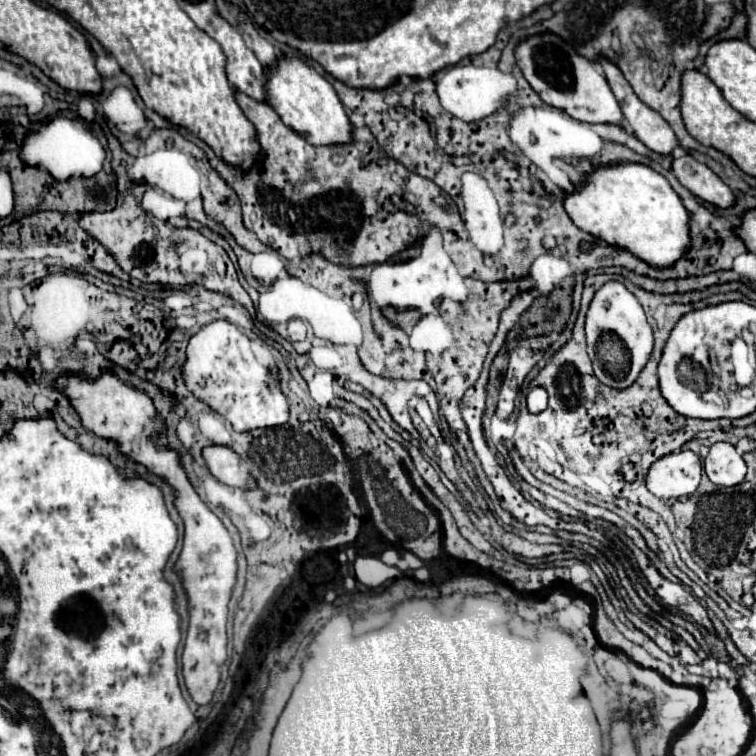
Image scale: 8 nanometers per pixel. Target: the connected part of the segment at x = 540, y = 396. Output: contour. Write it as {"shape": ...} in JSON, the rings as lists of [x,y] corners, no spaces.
{"shape":[[[534,387],[530,393],[528,393],[528,409],[532,413],[540,413],[542,409],[546,409],[546,401],[548,401],[548,395],[542,387]]]}

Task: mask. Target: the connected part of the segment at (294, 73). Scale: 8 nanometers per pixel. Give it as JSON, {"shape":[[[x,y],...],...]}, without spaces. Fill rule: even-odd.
{"shape":[[[290,57],[280,61],[276,69],[266,71],[266,75],[268,103],[294,133],[302,137],[310,135],[310,139],[306,139],[310,145],[344,145],[346,137],[352,137],[352,123],[338,93],[314,67],[298,57]]]}

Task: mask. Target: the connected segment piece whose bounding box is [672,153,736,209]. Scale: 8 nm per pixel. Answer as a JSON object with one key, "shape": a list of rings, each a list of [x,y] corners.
{"shape":[[[682,155],[674,159],[672,171],[678,177],[678,181],[690,189],[698,199],[712,203],[720,209],[726,209],[736,203],[734,191],[704,163],[696,161],[692,155]]]}

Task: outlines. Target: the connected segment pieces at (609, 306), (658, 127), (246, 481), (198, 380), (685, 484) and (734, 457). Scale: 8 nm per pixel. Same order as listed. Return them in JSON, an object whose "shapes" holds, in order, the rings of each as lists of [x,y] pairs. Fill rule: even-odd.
{"shapes":[[[[610,281],[596,291],[586,315],[586,339],[596,377],[600,379],[600,383],[612,389],[630,387],[650,361],[654,349],[652,327],[648,325],[640,303],[618,281]]],[[[600,59],[602,71],[610,83],[610,89],[614,91],[622,113],[630,125],[630,129],[634,131],[634,135],[652,151],[660,153],[660,155],[670,155],[680,143],[676,133],[670,129],[670,125],[662,119],[660,113],[656,113],[654,109],[650,109],[648,105],[644,105],[636,93],[630,89],[628,81],[622,77],[620,69],[606,61]]],[[[208,445],[202,449],[202,459],[208,467],[208,471],[222,483],[236,487],[236,489],[250,489],[254,487],[254,479],[250,477],[250,473],[242,471],[238,467],[240,457],[224,447],[224,445]]],[[[222,319],[212,321],[208,325],[204,325],[196,335],[190,337],[188,347],[186,347],[186,361],[182,365],[182,377],[184,377],[188,391],[192,391],[192,395],[198,401],[206,403],[210,409],[220,413],[238,433],[262,429],[262,427],[278,427],[288,421],[288,399],[280,391],[276,369],[274,367],[268,369],[268,367],[260,365],[254,359],[254,353],[250,349],[250,339],[246,335],[242,335],[236,329],[236,325],[232,325],[228,321],[222,321]]],[[[688,449],[662,457],[650,467],[646,477],[646,487],[660,499],[690,495],[698,489],[702,475],[700,457]]],[[[714,443],[704,459],[704,473],[714,485],[732,487],[744,481],[746,463],[730,443]]]]}

